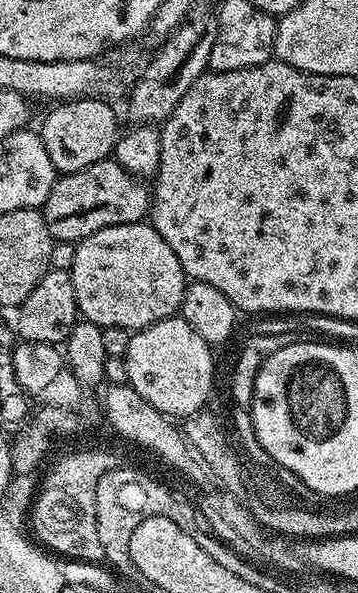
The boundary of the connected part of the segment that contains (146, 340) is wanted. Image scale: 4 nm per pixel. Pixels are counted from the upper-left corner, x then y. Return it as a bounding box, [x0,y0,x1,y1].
[124,314,214,418]

